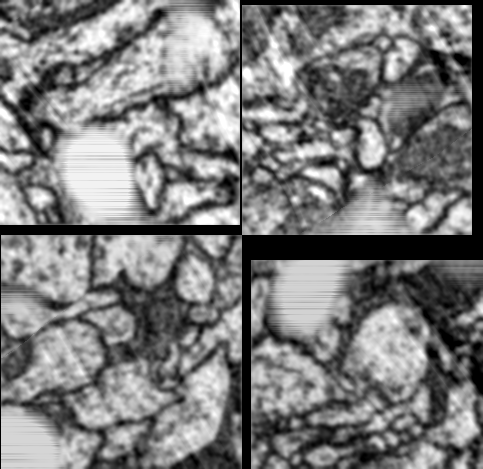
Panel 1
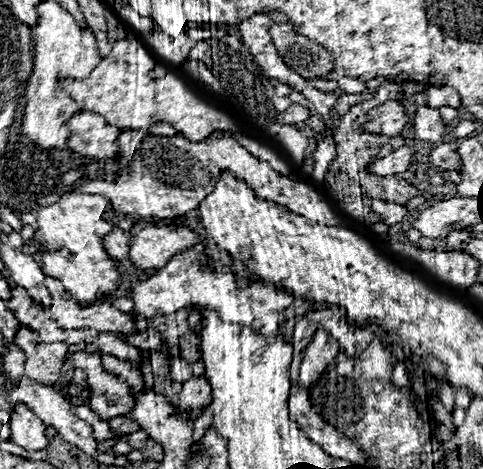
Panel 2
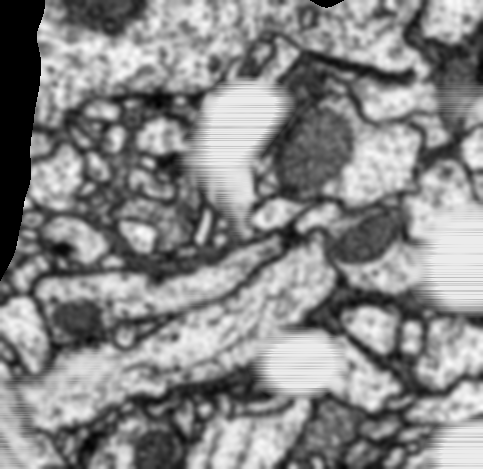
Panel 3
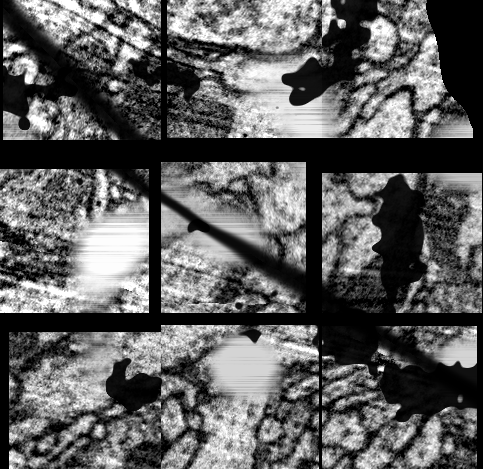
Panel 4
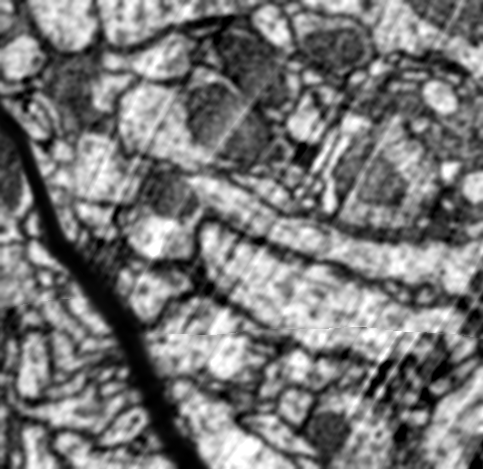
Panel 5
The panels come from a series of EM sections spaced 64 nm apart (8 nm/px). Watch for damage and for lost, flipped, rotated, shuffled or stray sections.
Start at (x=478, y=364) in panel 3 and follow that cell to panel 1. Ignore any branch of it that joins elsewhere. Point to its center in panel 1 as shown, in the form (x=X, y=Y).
(x=392, y=351)

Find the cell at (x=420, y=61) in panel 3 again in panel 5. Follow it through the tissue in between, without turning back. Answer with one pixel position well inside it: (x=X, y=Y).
(x=167, y=60)

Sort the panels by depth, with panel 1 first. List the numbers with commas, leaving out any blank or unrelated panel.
1, 5, 4, 2, 3

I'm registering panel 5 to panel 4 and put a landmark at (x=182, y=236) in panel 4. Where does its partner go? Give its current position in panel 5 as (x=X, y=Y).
(x=245, y=233)

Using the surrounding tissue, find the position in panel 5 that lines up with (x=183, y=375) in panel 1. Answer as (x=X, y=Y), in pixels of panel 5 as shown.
(x=48, y=156)

